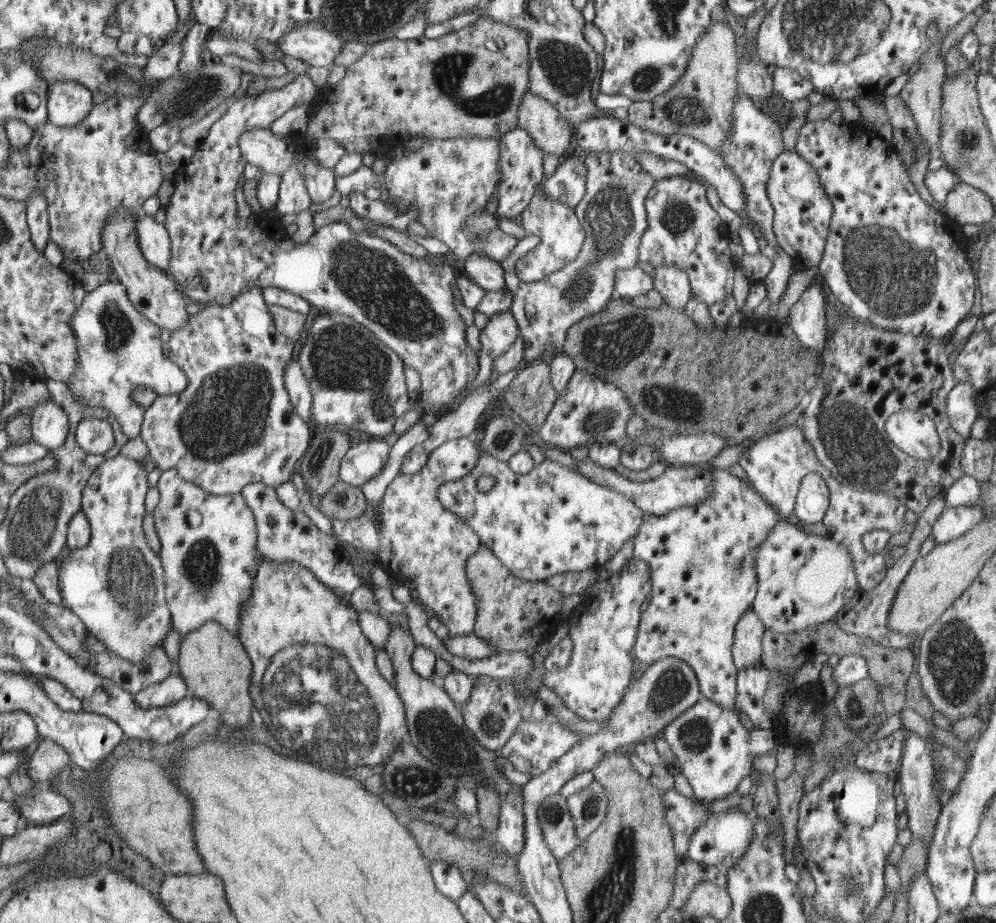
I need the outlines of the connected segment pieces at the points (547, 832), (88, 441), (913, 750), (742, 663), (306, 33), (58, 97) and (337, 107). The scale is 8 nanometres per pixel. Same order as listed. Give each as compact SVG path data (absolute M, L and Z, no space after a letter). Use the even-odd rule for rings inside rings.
M558 793L551 799L547 799L539 811L542 836L552 851L554 858L563 863L565 858L582 843L575 833L574 823L570 814L570 807L567 805L567 798Z
M84 418L78 423L74 439L90 454L106 454L115 445L113 424L109 419Z
M908 732L906 744L904 744L902 755L902 767L900 768L900 788L906 798L906 814L908 815L908 829L912 831L914 839L925 842L929 848L935 831L935 824L939 817L942 801L939 800L938 793L933 789L933 756L926 746L925 738L921 738L916 732Z
M752 607L742 614L734 628L734 644L731 650L737 672L763 665L762 638L765 630Z
M308 21L292 27L281 38L279 48L286 57L303 60L311 66L331 68L344 43L335 32Z
M73 80L49 83L47 100L50 123L58 127L76 127L92 108L92 91Z
M482 15L478 17L476 22L458 29L457 31L442 35L440 38L431 39L422 36L418 39L410 39L407 41L400 40L396 37L386 39L369 45L369 50L366 51L354 64L347 67L345 76L334 86L330 94L326 96L326 100L322 102L320 110L316 115L310 117L307 126L307 138L314 138L314 141L322 140L322 138L334 138L346 153L365 154L373 152L376 159L385 158L397 148L401 148L407 143L409 137L418 137L422 139L440 138L451 143L462 141L468 138L500 138L510 130L516 129L518 126L519 106L523 102L523 96L527 92L530 85L531 62L529 55L529 39L528 36L518 30L514 26L508 26L506 23L495 21L492 17Z

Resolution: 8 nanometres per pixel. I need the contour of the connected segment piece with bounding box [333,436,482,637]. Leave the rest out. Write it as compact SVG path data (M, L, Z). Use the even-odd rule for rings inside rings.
M471 436L445 442L429 454L427 463L418 472L398 473L389 482L380 502L380 529L376 525L377 511L372 503L367 504L367 509L361 515L333 522L334 532L340 545L349 544L363 552L371 552L385 570L390 569L398 584L407 584L410 589L418 593L422 606L430 615L439 618L452 637L470 635L477 623L478 607L473 586L466 577L466 560L482 542L479 534L462 517L458 518L442 504L439 489L447 482L461 480L467 476L478 461L478 446L474 444Z

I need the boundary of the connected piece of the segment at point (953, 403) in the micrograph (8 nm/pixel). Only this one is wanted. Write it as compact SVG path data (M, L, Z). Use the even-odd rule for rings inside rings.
M962 381L953 386L948 394L946 410L951 427L965 439L971 436L971 426L978 417L978 399L972 381Z

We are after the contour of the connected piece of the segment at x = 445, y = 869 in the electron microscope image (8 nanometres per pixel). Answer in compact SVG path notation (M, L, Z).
M442 860L431 861L433 882L443 895L457 901L467 892L468 881L461 870L451 862Z

